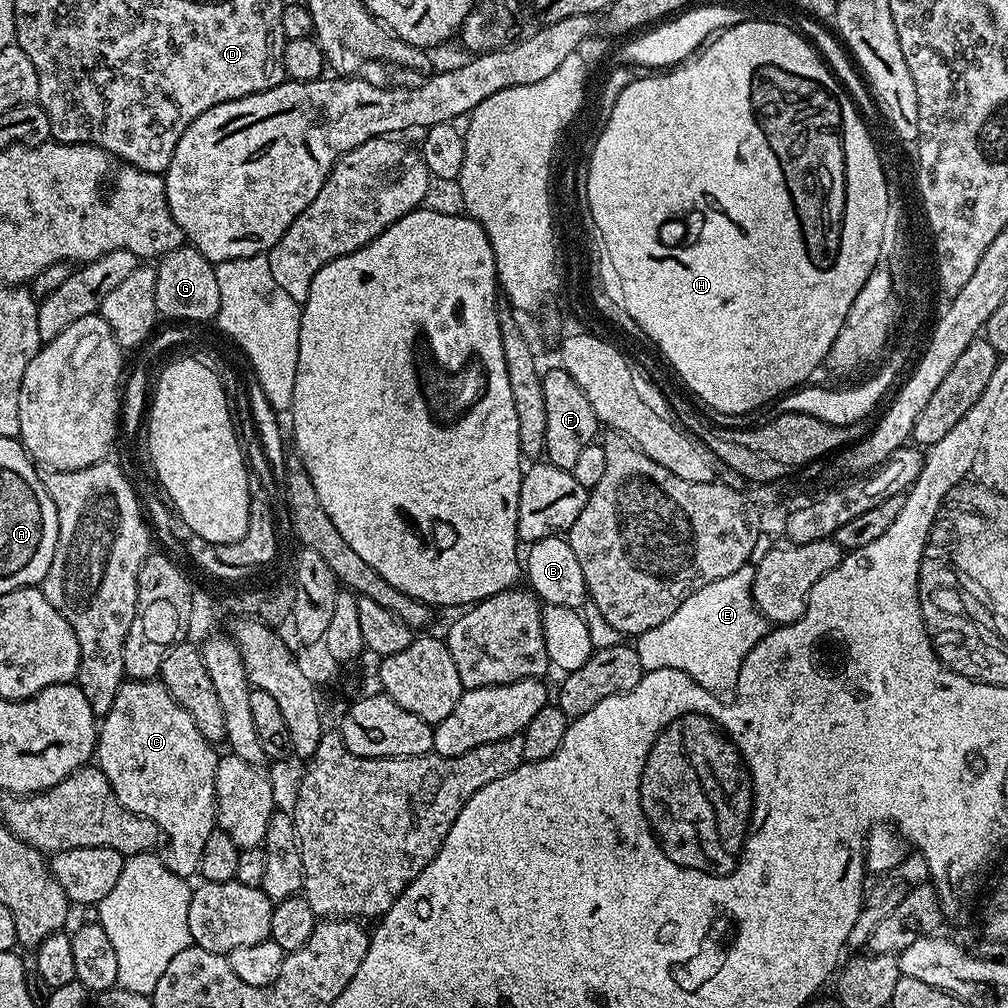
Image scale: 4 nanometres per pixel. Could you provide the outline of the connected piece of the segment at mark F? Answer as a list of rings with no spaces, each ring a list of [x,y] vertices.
[[[553,366],[549,372],[543,373],[542,398],[546,398],[544,456],[547,463],[571,470],[581,450],[597,439],[598,421],[594,406],[590,406],[586,394],[582,394],[578,382],[574,382],[574,378],[570,378],[570,374],[566,374],[566,370],[559,366]]]

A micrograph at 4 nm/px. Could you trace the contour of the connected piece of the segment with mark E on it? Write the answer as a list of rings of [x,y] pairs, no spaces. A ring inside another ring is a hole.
[[[745,566],[734,570],[734,574],[726,574],[726,578],[712,580],[710,586],[690,594],[662,626],[654,626],[654,630],[635,637],[634,647],[645,672],[663,668],[682,670],[708,692],[731,693],[746,654],[770,630],[770,621],[758,611],[752,597],[755,573],[755,567]]]

